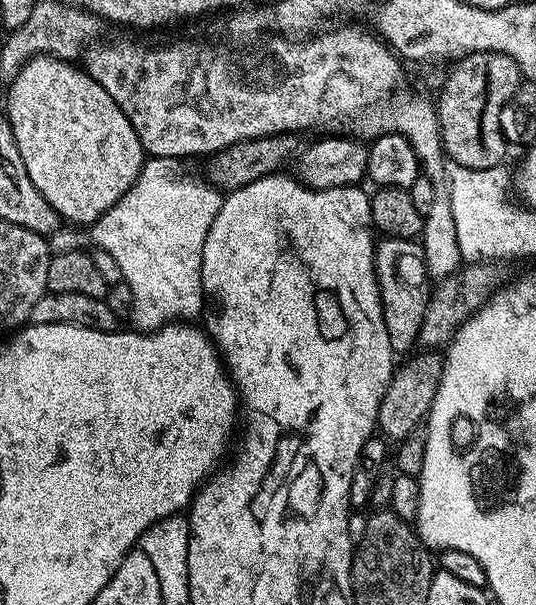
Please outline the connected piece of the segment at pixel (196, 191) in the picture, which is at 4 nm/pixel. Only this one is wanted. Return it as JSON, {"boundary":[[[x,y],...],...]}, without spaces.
{"boundary":[[[158,163],[143,164],[142,170],[138,172],[138,177],[134,180],[134,186],[121,197],[113,208],[103,213],[96,222],[98,228],[97,246],[104,249],[116,259],[116,265],[123,272],[122,280],[128,283],[132,289],[132,322],[133,328],[138,331],[159,331],[165,330],[167,327],[173,326],[175,323],[190,323],[193,317],[203,312],[204,298],[202,296],[202,256],[204,255],[204,239],[208,239],[208,231],[212,227],[212,223],[216,219],[216,215],[220,211],[224,200],[223,194],[219,190],[211,187],[209,184],[200,185],[196,181],[177,181],[174,177],[162,173],[162,169]]]}

